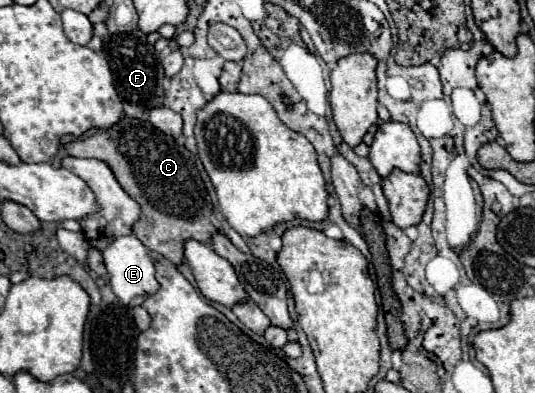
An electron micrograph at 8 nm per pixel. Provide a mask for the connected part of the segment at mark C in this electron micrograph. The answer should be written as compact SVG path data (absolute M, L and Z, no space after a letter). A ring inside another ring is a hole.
M122 116L112 128L96 132L94 136L88 136L84 140L72 140L68 144L62 146L64 152L68 156L76 156L76 158L96 158L102 160L110 166L110 170L114 172L114 178L118 180L118 184L140 204L142 208L142 218L134 228L134 234L140 238L140 242L152 250L158 252L160 256L168 258L174 264L180 264L184 258L184 250L182 244L188 238L196 238L200 242L208 242L212 238L212 232L216 232L216 226L212 224L212 204L210 204L210 196L206 192L206 186L196 170L194 164L194 156L180 144L176 144L176 140L160 130L156 130L150 122L140 122L136 118L130 116Z

